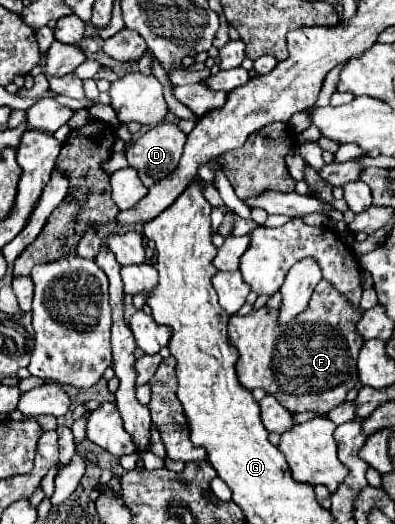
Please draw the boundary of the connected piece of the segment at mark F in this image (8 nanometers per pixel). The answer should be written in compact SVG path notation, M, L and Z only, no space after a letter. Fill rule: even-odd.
M322 280L308 304L308 310L296 318L296 322L288 326L276 324L278 312L270 308L254 310L246 316L230 316L228 322L228 342L240 352L240 358L236 362L236 374L240 384L246 390L262 388L266 394L276 396L276 400L290 412L316 412L318 416L328 416L328 412L336 406L340 406L348 392L358 382L358 352L362 348L362 338L356 334L356 322L360 320L360 312L354 310L344 296L336 294L334 286L330 286L326 280Z

